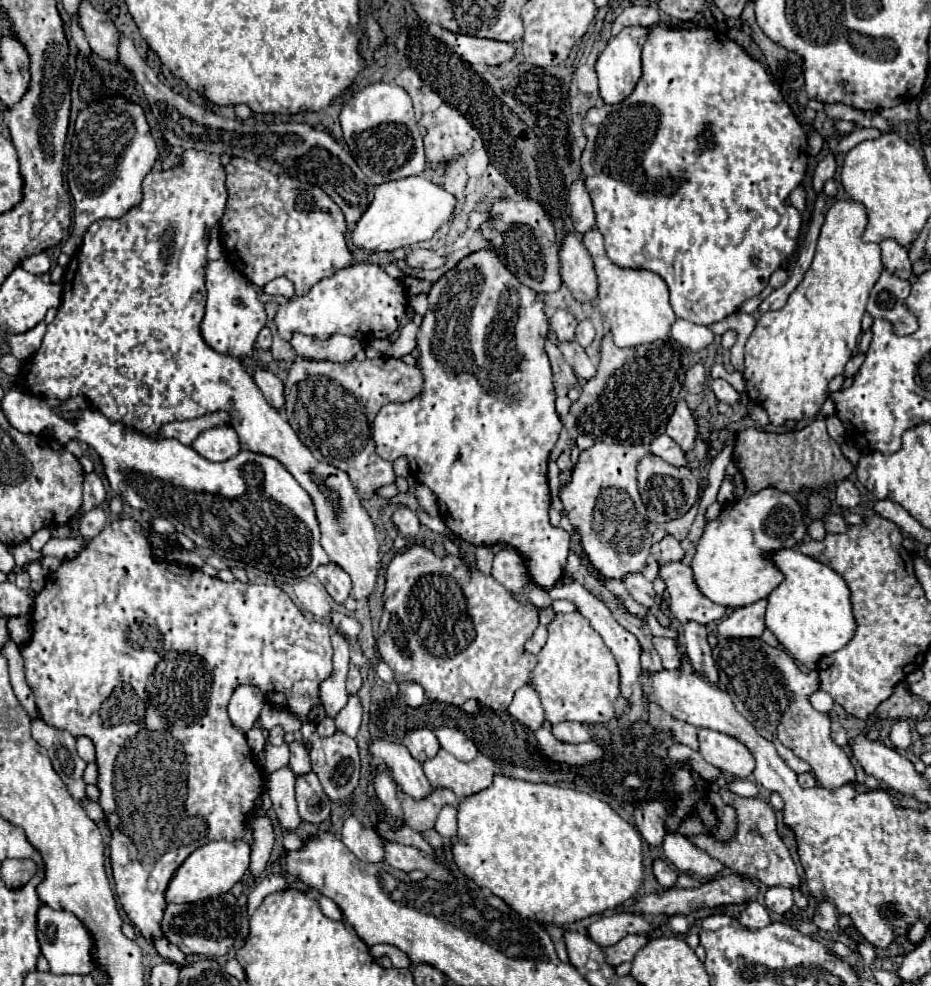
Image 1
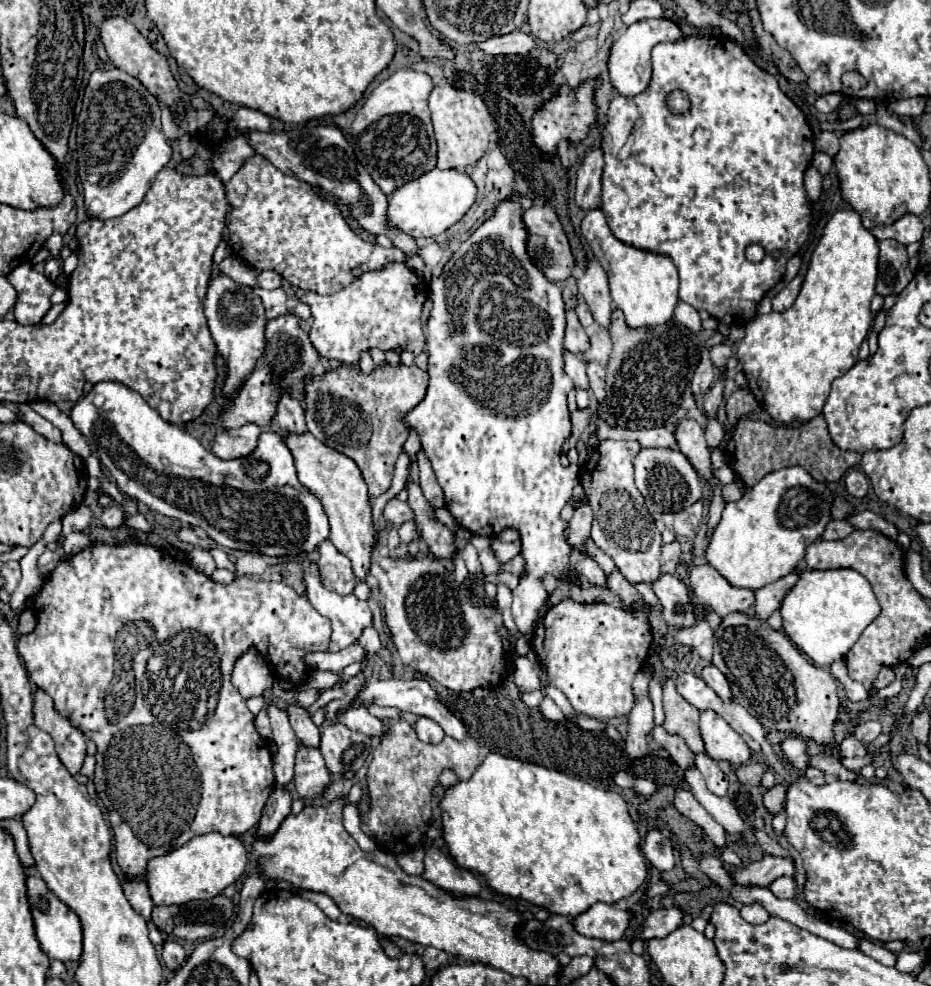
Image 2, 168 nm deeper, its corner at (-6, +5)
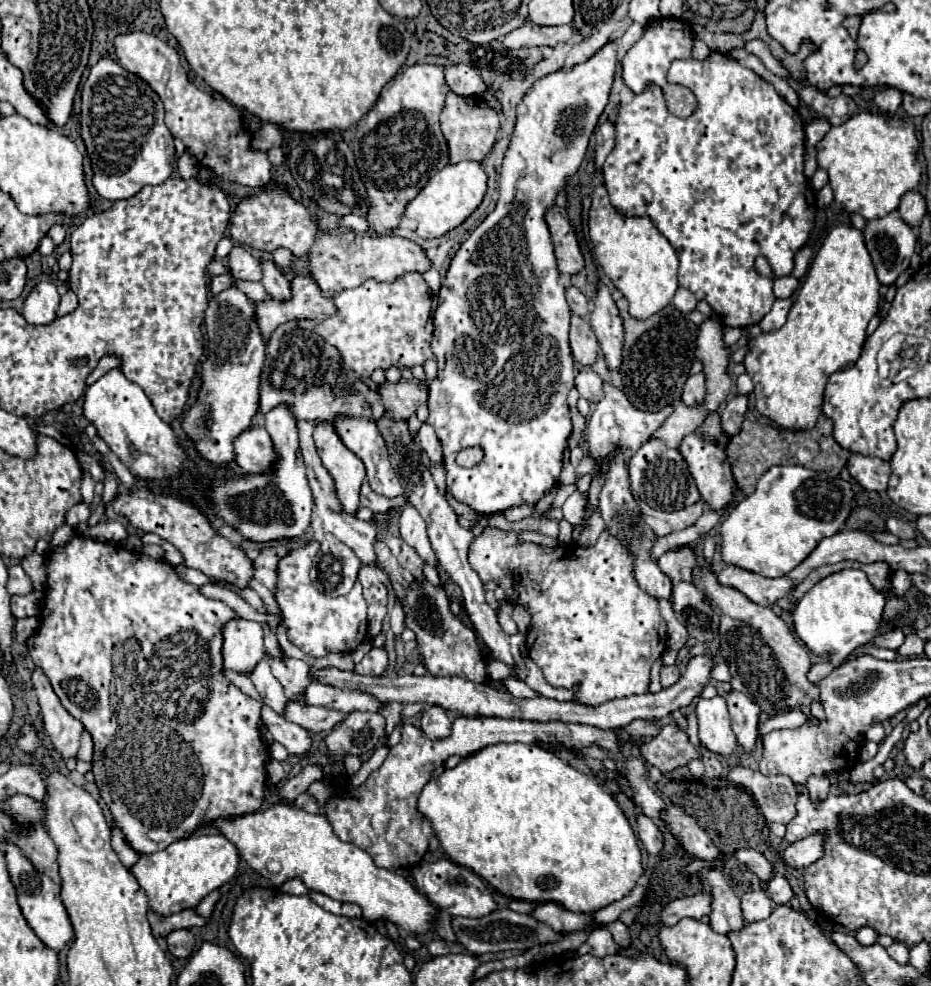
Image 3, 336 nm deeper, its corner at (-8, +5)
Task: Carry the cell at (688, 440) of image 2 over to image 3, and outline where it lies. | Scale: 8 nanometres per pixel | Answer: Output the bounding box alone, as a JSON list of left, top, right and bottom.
[678,434,734,510]

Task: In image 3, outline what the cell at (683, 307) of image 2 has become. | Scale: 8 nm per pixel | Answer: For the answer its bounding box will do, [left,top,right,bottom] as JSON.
[672,288,696,314]

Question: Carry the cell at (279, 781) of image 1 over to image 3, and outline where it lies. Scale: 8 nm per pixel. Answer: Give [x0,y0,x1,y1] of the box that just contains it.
[248,660,286,714]

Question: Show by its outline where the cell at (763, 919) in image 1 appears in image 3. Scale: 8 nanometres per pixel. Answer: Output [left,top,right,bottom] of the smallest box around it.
[742,880,772,922]

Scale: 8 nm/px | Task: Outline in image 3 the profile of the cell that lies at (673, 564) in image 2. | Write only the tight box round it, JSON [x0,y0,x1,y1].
[658,546,696,582]

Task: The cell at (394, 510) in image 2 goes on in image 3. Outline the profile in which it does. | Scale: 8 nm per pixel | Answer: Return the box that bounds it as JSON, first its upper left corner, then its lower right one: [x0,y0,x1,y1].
[360,482,406,512]

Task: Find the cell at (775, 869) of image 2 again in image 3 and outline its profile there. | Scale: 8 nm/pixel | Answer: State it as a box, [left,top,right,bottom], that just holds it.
[782,832,826,870]

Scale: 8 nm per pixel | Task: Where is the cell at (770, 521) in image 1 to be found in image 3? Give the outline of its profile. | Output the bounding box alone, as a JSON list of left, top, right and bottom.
[722,466,854,578]

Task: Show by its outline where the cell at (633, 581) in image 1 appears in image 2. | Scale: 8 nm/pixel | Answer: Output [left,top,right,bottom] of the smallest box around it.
[650,574,696,628]

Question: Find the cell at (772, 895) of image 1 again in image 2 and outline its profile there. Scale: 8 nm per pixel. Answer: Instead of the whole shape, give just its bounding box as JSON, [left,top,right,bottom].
[770,876,796,898]

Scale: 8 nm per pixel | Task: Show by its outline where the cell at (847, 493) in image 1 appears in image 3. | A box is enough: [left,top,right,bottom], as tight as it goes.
[846,452,890,492]

